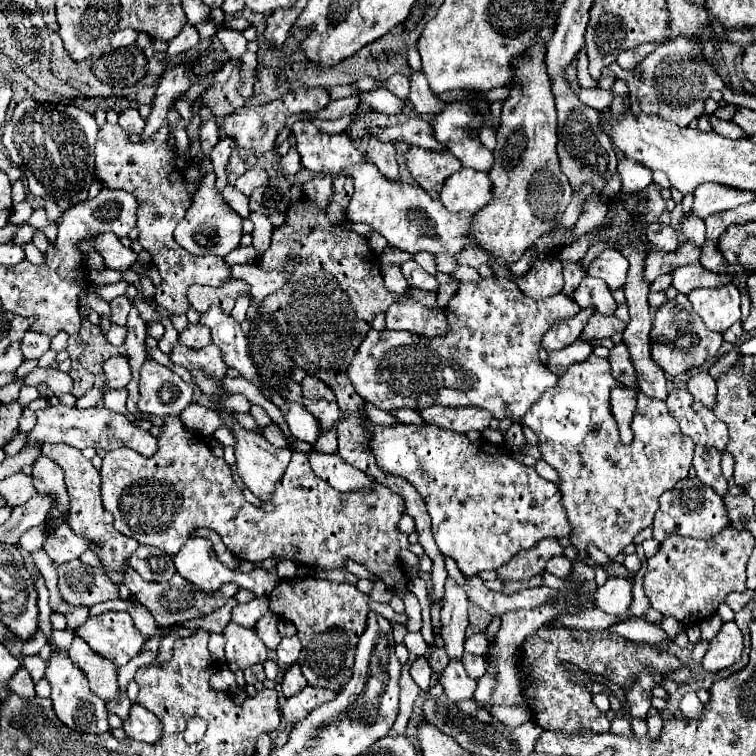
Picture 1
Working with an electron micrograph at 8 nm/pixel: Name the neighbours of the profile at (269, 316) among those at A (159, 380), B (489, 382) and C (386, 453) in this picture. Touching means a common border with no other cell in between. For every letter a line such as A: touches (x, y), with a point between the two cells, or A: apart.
A: apart
B: touches (349, 364)
C: touches (408, 481)

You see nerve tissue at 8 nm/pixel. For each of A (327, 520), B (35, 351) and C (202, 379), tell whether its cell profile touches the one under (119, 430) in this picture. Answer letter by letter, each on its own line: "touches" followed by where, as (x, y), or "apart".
A: touches (136, 450)
B: apart
C: apart

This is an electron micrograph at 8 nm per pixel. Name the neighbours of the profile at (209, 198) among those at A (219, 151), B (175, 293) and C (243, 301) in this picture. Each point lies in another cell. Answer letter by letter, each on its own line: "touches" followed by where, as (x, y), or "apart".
A: touches (215, 174)
B: touches (185, 215)
C: apart

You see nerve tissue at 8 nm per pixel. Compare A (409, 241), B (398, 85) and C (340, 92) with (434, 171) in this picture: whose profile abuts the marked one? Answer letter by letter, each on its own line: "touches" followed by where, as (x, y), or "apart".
A: touches (425, 190)
B: apart
C: apart

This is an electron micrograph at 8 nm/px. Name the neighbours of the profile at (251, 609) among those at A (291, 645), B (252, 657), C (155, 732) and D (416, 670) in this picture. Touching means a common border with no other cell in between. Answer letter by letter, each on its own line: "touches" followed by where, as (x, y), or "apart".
A: apart
B: touches (241, 625)
C: apart
D: apart

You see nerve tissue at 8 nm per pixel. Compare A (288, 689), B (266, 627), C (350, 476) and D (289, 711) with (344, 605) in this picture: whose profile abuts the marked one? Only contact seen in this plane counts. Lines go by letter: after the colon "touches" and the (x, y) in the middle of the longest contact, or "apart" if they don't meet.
A: touches (302, 674)
B: touches (274, 613)
C: apart
D: touches (322, 687)

